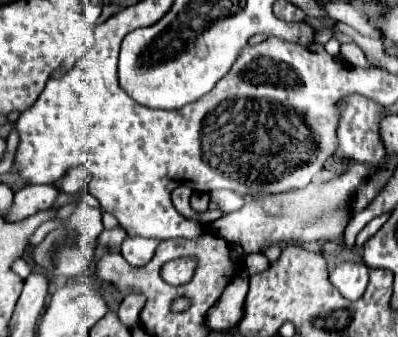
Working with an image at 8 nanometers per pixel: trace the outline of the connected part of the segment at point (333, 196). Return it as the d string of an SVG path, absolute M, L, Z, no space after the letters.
M354 164L346 174L342 174L336 180L330 180L326 184L314 184L311 182L306 188L293 190L281 194L266 194L260 192L256 196L243 196L246 202L240 210L216 220L212 228L216 234L220 234L228 242L238 242L246 254L250 252L262 252L264 246L278 242L314 242L314 240L342 240L344 230L352 216L346 216L346 212L336 212L332 204L340 202L346 204L350 200L350 192L370 176L370 172L378 170L378 166L366 166L366 164Z

